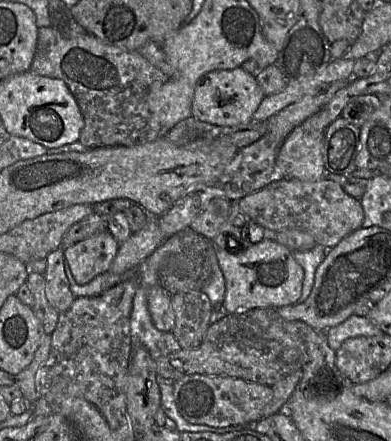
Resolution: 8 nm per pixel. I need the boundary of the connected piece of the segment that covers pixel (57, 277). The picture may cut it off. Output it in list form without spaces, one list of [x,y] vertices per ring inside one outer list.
[[[59,247],[46,257],[45,292],[49,304],[58,312],[67,311],[75,300],[64,270],[64,248]]]

